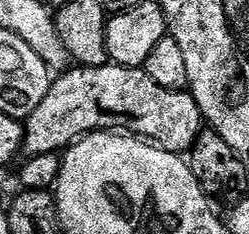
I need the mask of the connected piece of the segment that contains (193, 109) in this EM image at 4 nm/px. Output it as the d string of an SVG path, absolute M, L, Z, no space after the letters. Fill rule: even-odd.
M113 63L100 67L70 67L59 72L51 80L50 90L41 100L40 105L32 111L29 117L25 118L24 124L26 134L22 140L22 153L26 157L49 153L61 154L87 133L103 131L125 131L139 139L156 143L169 153L186 155L189 154L204 128L200 107L189 92L165 89L152 83L152 79L148 79L145 68L129 69Z

